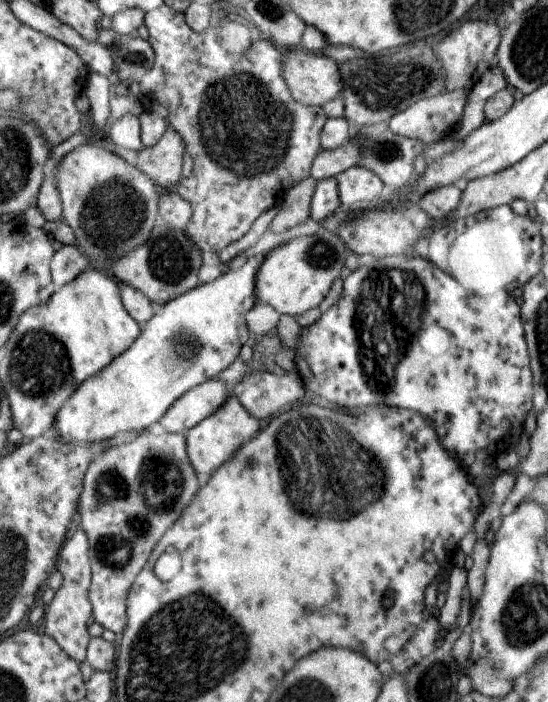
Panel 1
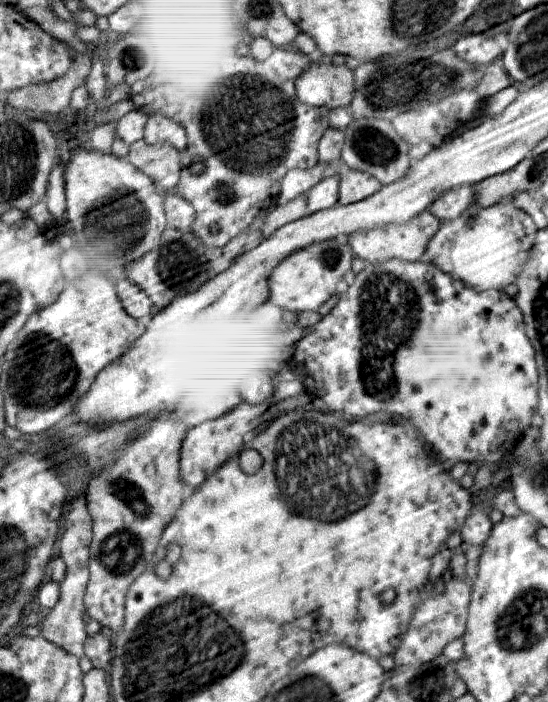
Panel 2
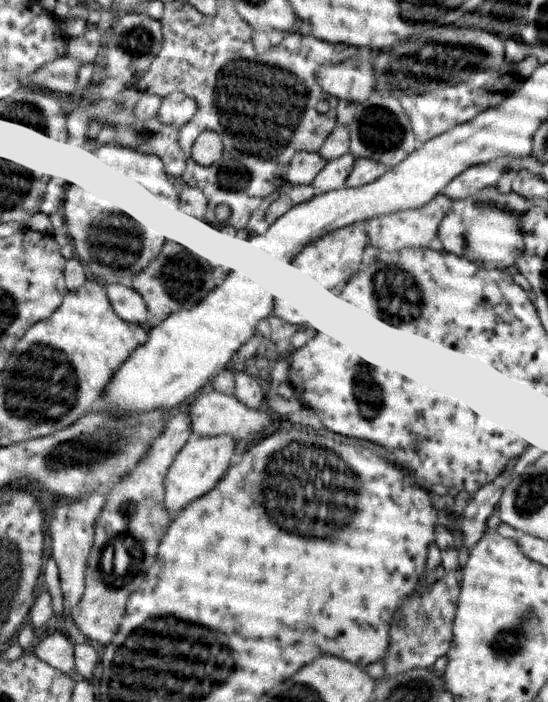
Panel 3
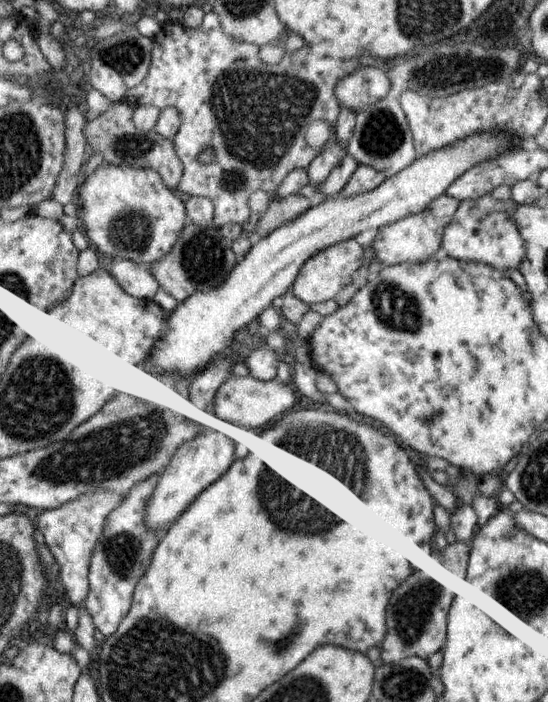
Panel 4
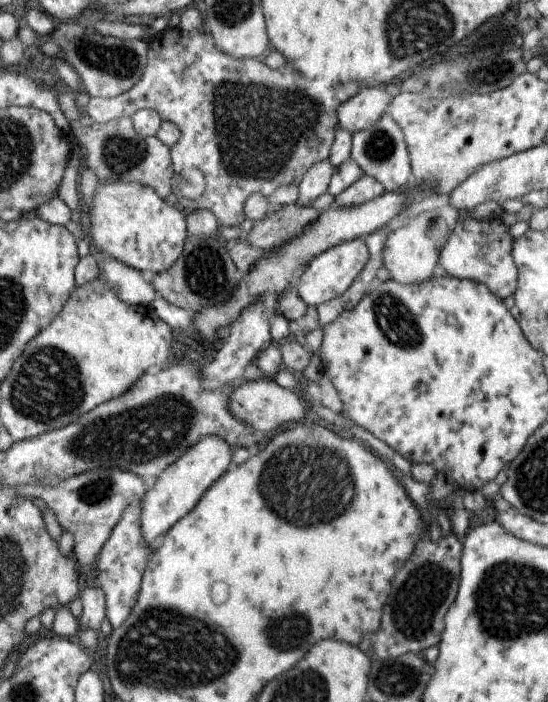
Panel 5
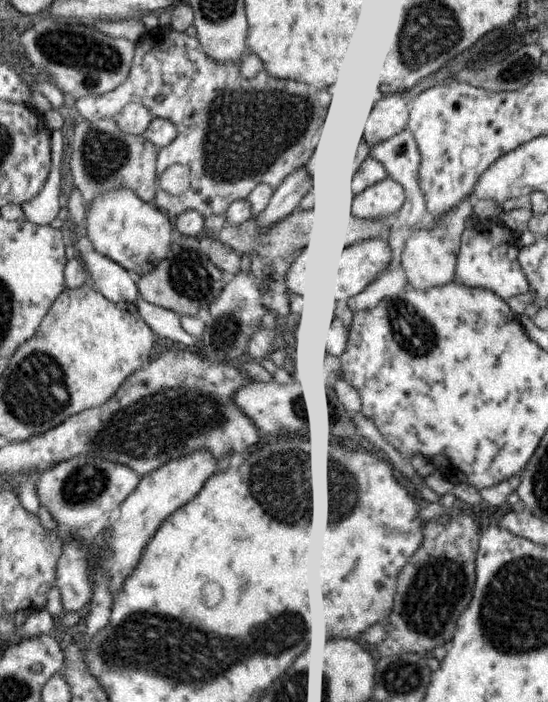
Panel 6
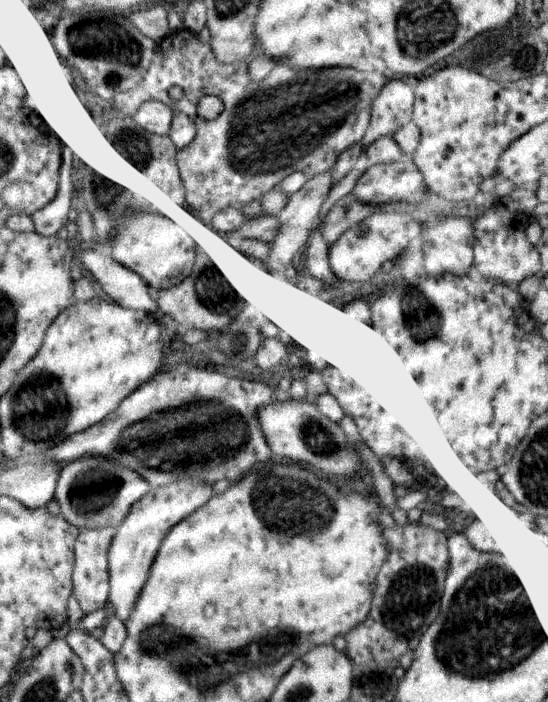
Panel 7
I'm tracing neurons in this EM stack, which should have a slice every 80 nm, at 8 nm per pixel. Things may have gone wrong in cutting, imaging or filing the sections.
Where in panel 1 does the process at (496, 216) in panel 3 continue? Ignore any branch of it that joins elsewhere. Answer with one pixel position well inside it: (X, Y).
(490, 253)

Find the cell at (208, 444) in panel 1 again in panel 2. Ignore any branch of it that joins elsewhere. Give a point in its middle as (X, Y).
(207, 446)

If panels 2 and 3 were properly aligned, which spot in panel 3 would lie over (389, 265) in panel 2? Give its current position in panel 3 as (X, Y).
(398, 248)

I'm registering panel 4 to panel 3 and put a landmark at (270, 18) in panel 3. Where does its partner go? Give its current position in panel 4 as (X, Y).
(267, 25)

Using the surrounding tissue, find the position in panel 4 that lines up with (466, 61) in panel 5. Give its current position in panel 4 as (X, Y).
(472, 52)

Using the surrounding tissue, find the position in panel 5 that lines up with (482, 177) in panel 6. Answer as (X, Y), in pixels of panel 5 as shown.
(475, 176)

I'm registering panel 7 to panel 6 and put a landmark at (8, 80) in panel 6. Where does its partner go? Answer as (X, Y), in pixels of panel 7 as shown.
(13, 96)

